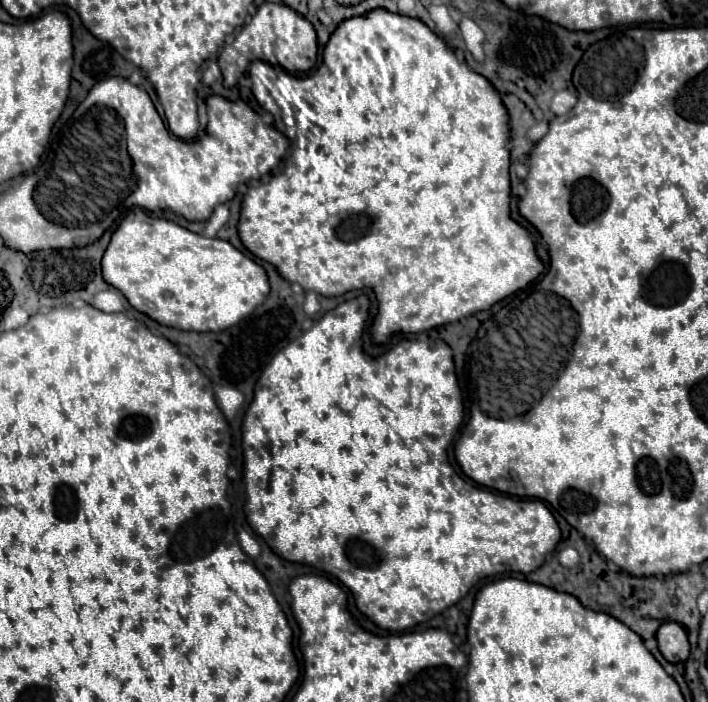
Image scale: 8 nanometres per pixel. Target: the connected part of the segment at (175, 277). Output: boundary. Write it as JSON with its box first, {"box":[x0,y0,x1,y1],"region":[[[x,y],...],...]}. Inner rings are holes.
{"box":[101,208,269,332],"region":[[[135,208],[123,218],[101,258],[101,274],[151,320],[193,332],[219,332],[249,316],[269,294],[265,270],[219,238],[205,238]]]}

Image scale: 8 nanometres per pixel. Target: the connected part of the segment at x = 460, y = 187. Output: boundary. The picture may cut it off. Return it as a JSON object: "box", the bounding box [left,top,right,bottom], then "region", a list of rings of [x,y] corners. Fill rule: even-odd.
{"box":[237,8,543,344],"region":[[[379,8],[365,16],[341,22],[325,46],[323,64],[311,76],[296,76],[282,68],[278,70],[270,64],[254,61],[249,68],[249,77],[257,102],[273,114],[277,130],[291,140],[291,156],[295,160],[287,162],[283,173],[272,176],[267,183],[249,188],[243,196],[237,224],[239,238],[253,256],[269,262],[285,280],[297,282],[305,290],[333,298],[351,290],[371,288],[379,304],[379,312],[371,324],[373,344],[387,344],[393,334],[425,332],[487,310],[499,300],[529,286],[543,272],[531,234],[509,218],[509,150],[505,148],[509,118],[503,102],[489,80],[471,72],[465,62],[459,62],[453,50],[423,22]]]}

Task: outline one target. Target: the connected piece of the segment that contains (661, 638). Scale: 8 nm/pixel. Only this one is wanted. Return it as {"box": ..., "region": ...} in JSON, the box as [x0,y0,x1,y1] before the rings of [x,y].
{"box":[657,622,689,664],"region":[[[663,622],[657,630],[657,644],[659,652],[665,656],[667,662],[679,664],[685,662],[689,656],[689,642],[687,642],[687,632],[681,624],[677,622]]]}

